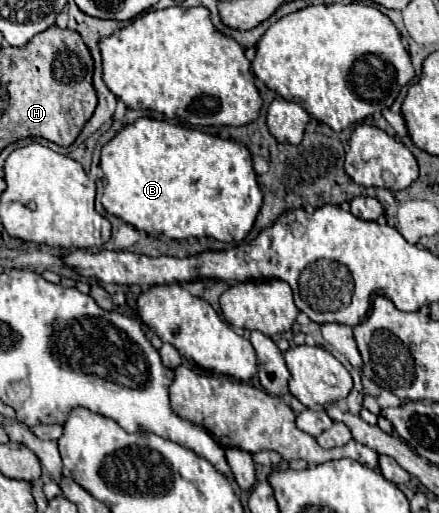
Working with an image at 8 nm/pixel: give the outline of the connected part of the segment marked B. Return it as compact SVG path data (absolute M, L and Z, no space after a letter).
M149 116L123 126L113 136L113 140L103 146L101 168L105 174L105 190L101 200L105 210L119 216L133 228L147 232L149 236L161 234L173 240L211 236L219 242L241 242L249 234L263 202L263 192L257 184L257 174L251 162L251 152L243 144Z

